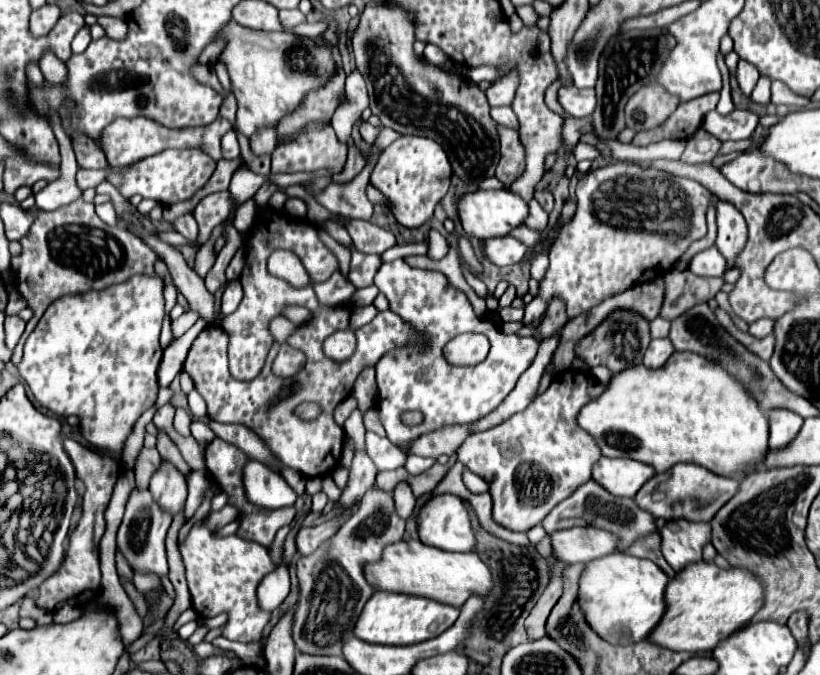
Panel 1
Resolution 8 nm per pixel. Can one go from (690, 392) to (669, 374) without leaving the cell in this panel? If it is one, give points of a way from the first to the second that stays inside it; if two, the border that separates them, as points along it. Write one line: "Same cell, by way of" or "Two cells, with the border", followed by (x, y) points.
Same cell, by way of (679, 383)

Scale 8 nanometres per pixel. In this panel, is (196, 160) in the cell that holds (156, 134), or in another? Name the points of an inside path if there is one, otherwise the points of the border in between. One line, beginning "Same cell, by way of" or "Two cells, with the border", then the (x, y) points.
Two cells, with the border (111, 167), (129, 167), (131, 164), (170, 149), (202, 150), (207, 156), (210, 156), (210, 159), (216, 161)

